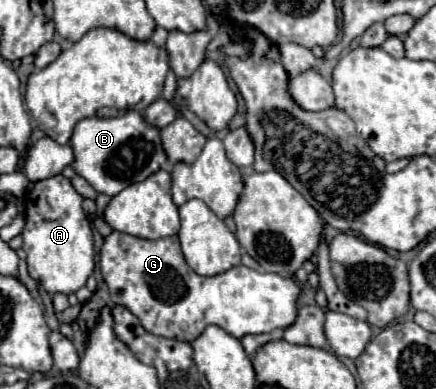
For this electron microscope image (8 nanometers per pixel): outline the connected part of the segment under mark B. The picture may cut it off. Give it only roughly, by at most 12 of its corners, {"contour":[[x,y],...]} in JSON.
{"contour":[[135,110],[85,118],[69,140],[77,176],[115,196],[165,162]]}

